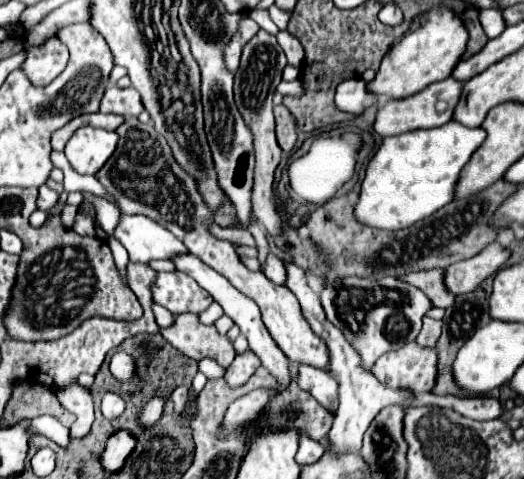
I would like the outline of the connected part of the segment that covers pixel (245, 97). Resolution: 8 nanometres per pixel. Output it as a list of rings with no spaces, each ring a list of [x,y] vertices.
[[[258,30],[258,34],[244,46],[242,50],[242,60],[240,60],[240,68],[236,72],[234,78],[234,98],[236,98],[236,106],[244,118],[244,122],[248,122],[252,136],[254,136],[254,154],[256,154],[256,166],[254,166],[254,186],[252,186],[252,210],[256,214],[256,218],[264,224],[264,228],[268,230],[270,236],[280,234],[280,216],[274,210],[274,202],[272,202],[272,180],[274,180],[274,170],[280,164],[282,158],[282,150],[276,142],[276,132],[274,132],[274,92],[282,80],[282,70],[286,68],[286,54],[280,48],[280,44],[276,42],[276,36],[268,34],[266,30]]]

